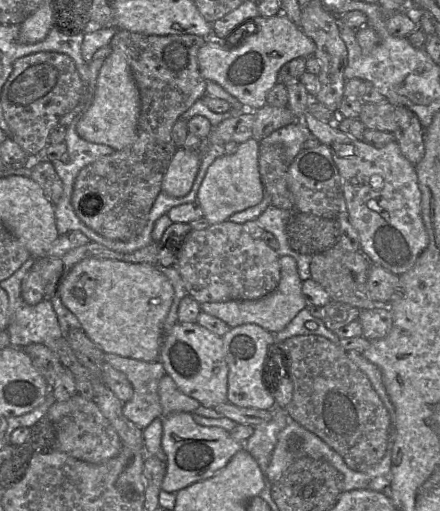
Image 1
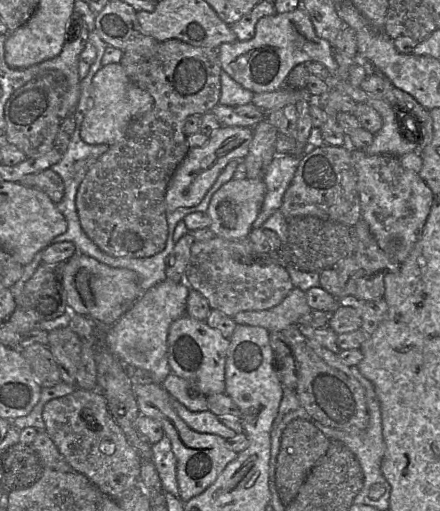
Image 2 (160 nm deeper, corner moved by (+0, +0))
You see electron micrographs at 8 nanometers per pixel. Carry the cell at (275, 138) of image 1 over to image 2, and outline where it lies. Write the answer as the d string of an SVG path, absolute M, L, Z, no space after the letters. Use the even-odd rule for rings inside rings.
M275 153L263 179L266 185L265 198L253 222L253 228L262 227L264 222L281 208L284 194L294 178L300 161L301 156Z

